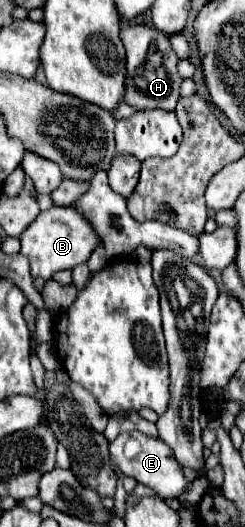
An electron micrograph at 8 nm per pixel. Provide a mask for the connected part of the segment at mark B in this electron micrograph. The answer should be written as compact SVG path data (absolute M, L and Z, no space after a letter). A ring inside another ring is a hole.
M51 207L49 211L41 211L35 221L29 223L29 227L21 233L21 255L29 259L31 265L31 277L33 279L51 279L53 273L63 269L73 269L79 263L87 261L95 245L101 241L85 223L77 211L71 207Z

